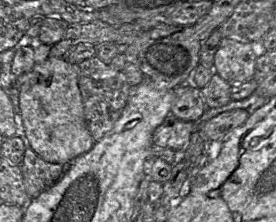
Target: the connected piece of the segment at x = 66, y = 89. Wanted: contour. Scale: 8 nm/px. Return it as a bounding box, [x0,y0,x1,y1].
[19,57,95,164]

